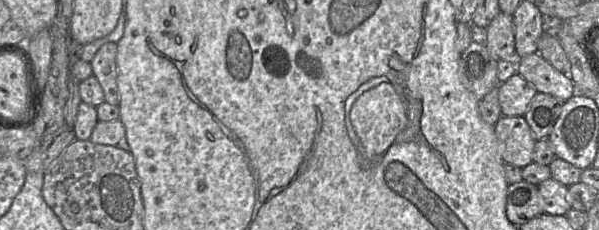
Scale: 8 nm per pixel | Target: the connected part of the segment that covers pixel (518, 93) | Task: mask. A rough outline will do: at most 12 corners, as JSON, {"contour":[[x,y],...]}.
{"contour":[[516,73],[498,85],[504,116],[524,116],[538,91]]}

